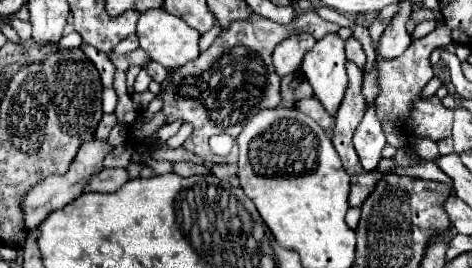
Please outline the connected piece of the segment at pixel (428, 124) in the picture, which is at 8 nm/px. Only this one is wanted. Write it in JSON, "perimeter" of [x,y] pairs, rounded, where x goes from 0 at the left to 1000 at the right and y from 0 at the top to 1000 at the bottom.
{"perimeter":[[[934,67],[930,97],[879,149],[845,216],[799,216],[799,321],[803,321],[803,358],[794,373],[799,388],[799,433],[828,433],[845,470],[867,470],[875,478],[875,493],[883,507],[905,507],[913,522],[934,522],[956,507],[956,478],[960,478],[960,418],[951,403],[943,403],[934,388],[934,373],[926,358],[913,366],[892,366],[892,336],[900,328],[900,313],[917,291],[917,254],[909,239],[909,201],[939,172],[951,164],[956,134],[951,134],[951,97],[943,90],[943,75]]]}

